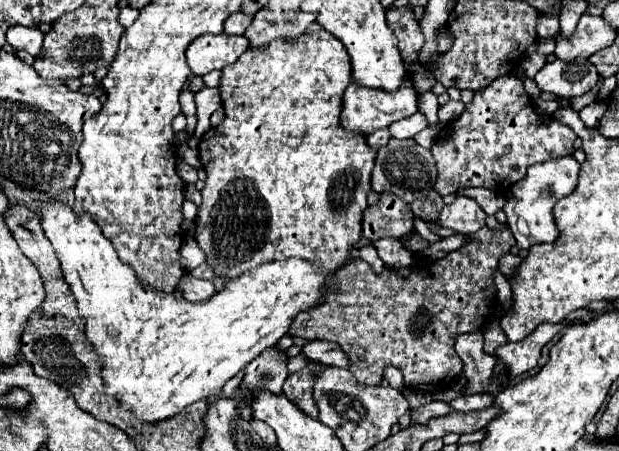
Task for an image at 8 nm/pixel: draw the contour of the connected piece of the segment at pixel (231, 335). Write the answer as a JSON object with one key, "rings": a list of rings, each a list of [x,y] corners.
{"rings":[[[43,203],[37,211],[45,237],[53,243],[55,255],[61,263],[63,277],[71,287],[81,317],[87,321],[87,337],[95,349],[103,355],[103,379],[105,391],[119,399],[123,409],[129,409],[137,419],[157,423],[183,411],[187,405],[207,399],[221,391],[221,387],[239,373],[241,367],[259,357],[267,347],[287,335],[293,319],[301,311],[309,311],[323,303],[323,293],[333,287],[333,271],[325,273],[311,261],[291,257],[285,261],[271,261],[255,267],[225,283],[225,289],[217,291],[207,301],[191,303],[177,299],[173,293],[163,293],[151,285],[143,285],[133,267],[123,263],[109,239],[101,233],[91,215],[77,215],[65,203]]]}

